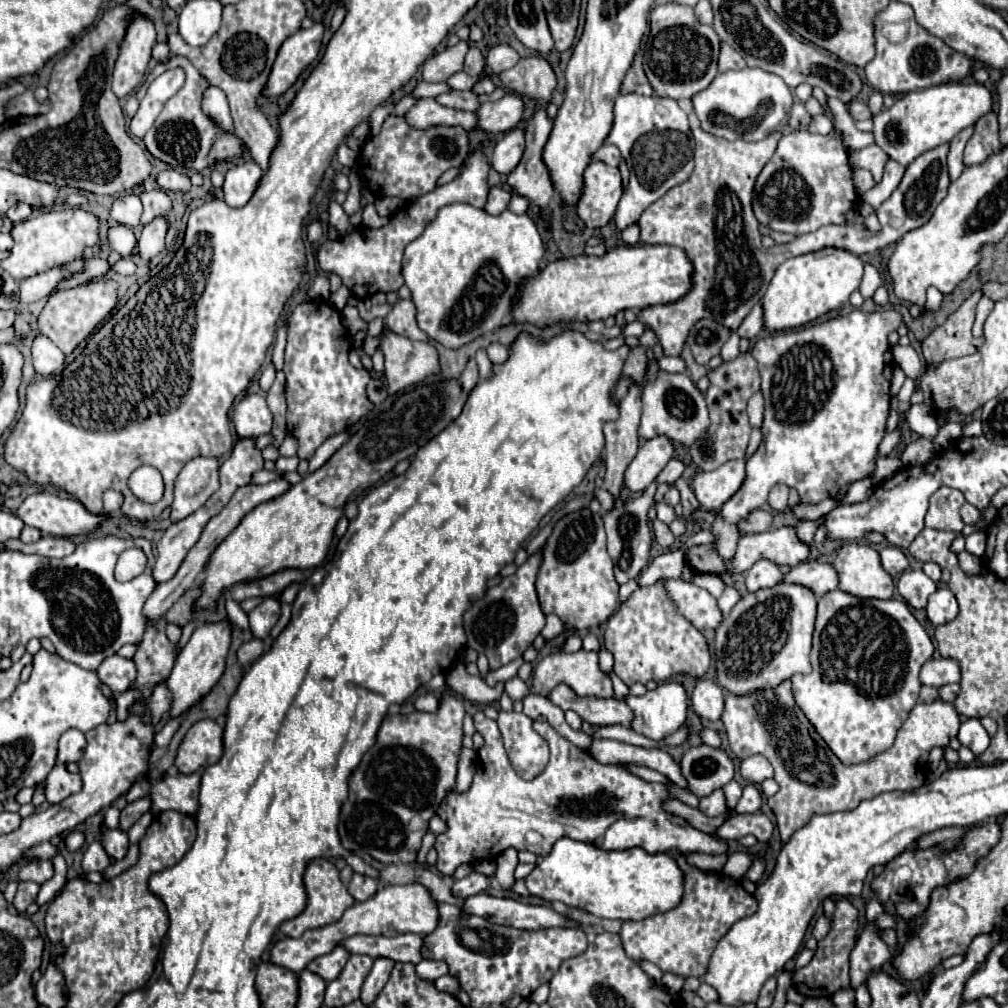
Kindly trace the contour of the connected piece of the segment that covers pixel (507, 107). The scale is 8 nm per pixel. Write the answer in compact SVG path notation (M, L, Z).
M507 94L497 102L483 102L477 110L479 128L489 134L501 134L513 130L523 116L525 104L519 94Z

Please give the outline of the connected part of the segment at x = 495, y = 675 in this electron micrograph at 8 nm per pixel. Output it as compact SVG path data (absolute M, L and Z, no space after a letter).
M517 658L517 660L509 662L509 664L505 664L505 666L497 668L497 670L487 672L487 676L485 676L487 686L495 686L495 684L499 684L499 682L507 682L507 680L515 678L515 676L517 676L517 670L519 670L521 664L523 664L523 658Z

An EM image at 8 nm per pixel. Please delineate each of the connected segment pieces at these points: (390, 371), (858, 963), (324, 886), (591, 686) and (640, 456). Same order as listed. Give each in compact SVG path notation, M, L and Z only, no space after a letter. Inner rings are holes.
M387 332L385 338L365 338L365 342L363 342L363 348L367 354L373 354L377 346L381 346L381 350L385 354L385 380L387 380L389 394L397 394L399 390L405 390L407 386L423 382L429 374L439 372L437 350L429 342L413 342L413 340L393 334L393 332Z
M867 924L851 952L851 962L849 962L851 988L857 990L861 984L867 982L871 972L881 970L883 964L889 960L891 952L885 950L885 942L877 936L877 926Z
M317 858L317 860L313 860L307 866L307 872L305 872L305 888L307 888L307 908L299 916L295 916L295 918L291 918L291 920L287 920L287 922L281 924L279 930L285 936L299 938L307 930L315 930L315 928L323 928L327 924L333 924L355 902L353 896L347 892L345 884L339 880L337 868L329 860L323 860L323 858Z
M577 650L577 652L557 652L557 654L549 654L545 656L533 676L531 676L531 690L535 694L545 696L553 686L557 686L557 682L565 682L567 686L571 686L577 694L581 696L597 696L597 698L611 698L613 696L613 684L609 680L607 674L601 674L599 670L599 656L597 652L587 652L587 650Z
M669 438L647 440L625 470L625 486L631 492L643 492L665 468L669 458L673 458L673 444Z

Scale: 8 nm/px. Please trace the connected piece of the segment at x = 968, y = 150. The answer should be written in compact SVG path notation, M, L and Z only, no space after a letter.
M991 112L983 116L973 130L973 136L969 138L965 146L965 166L981 164L985 162L991 154L999 152L999 124L997 124L997 114Z

